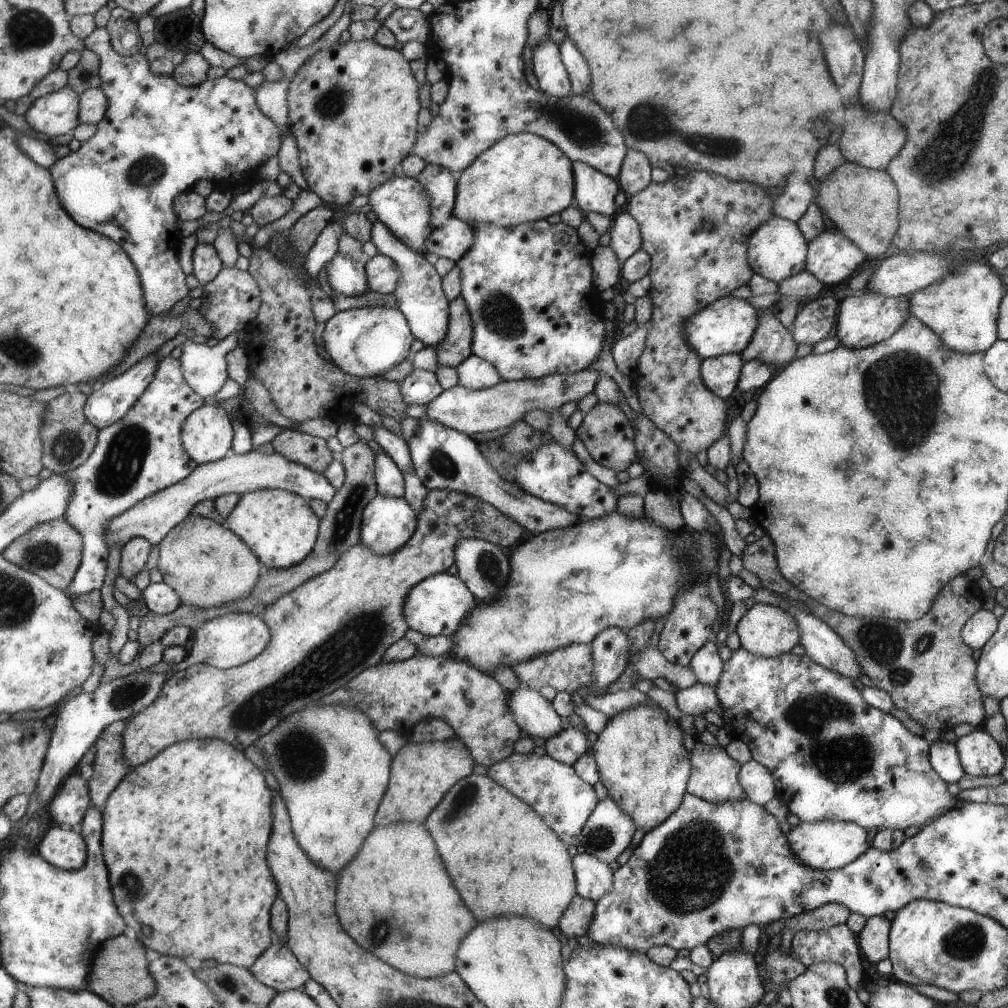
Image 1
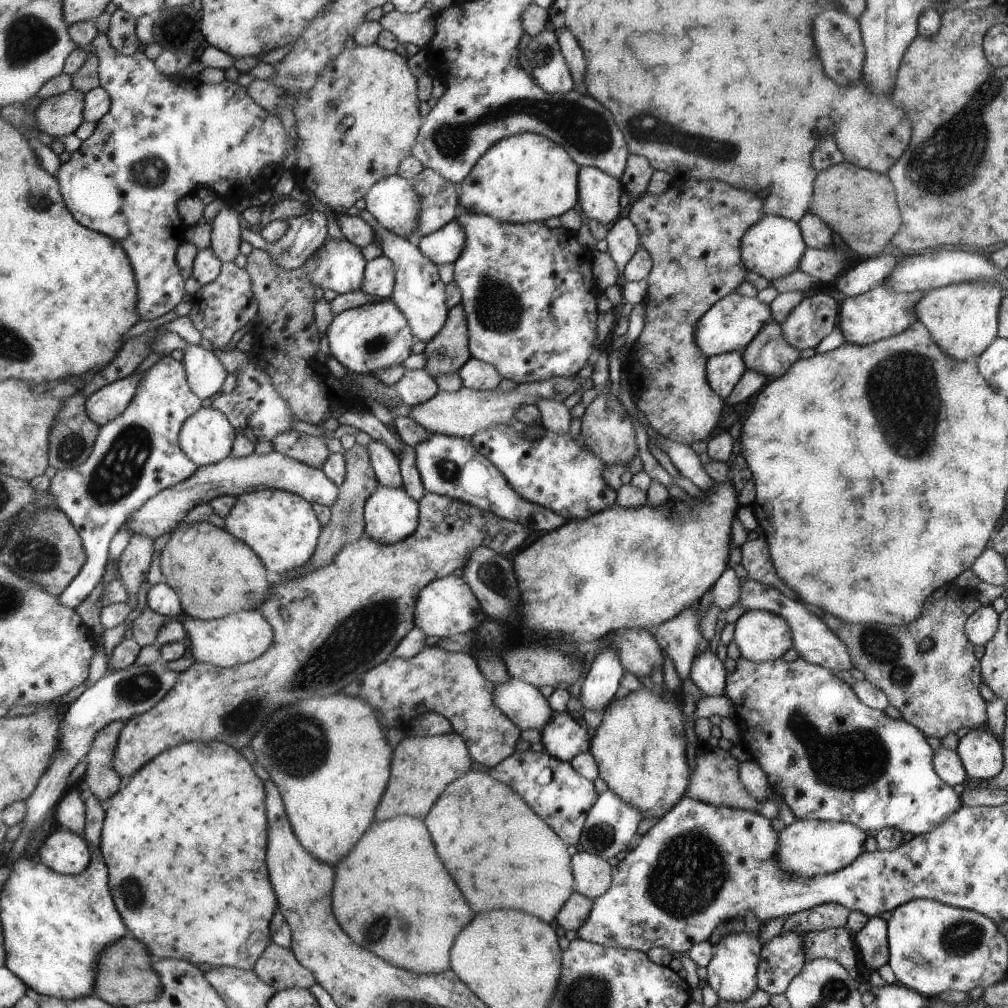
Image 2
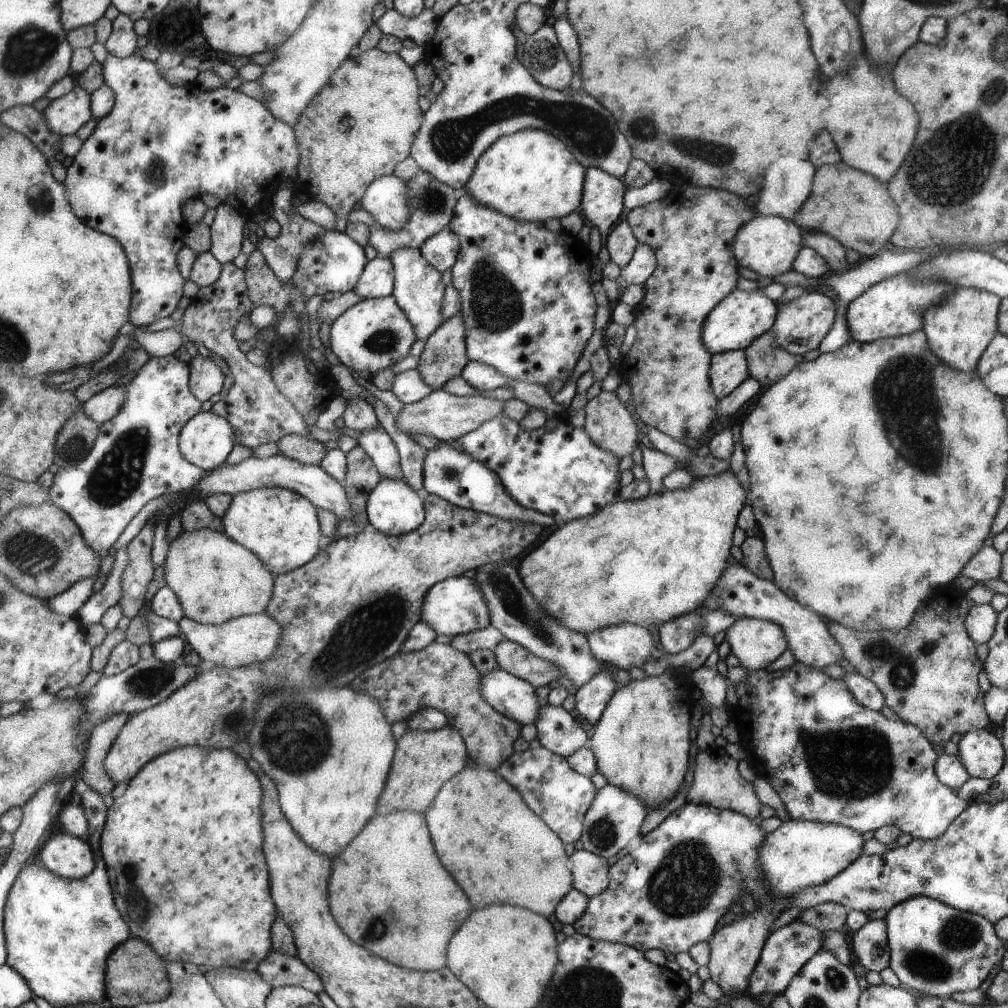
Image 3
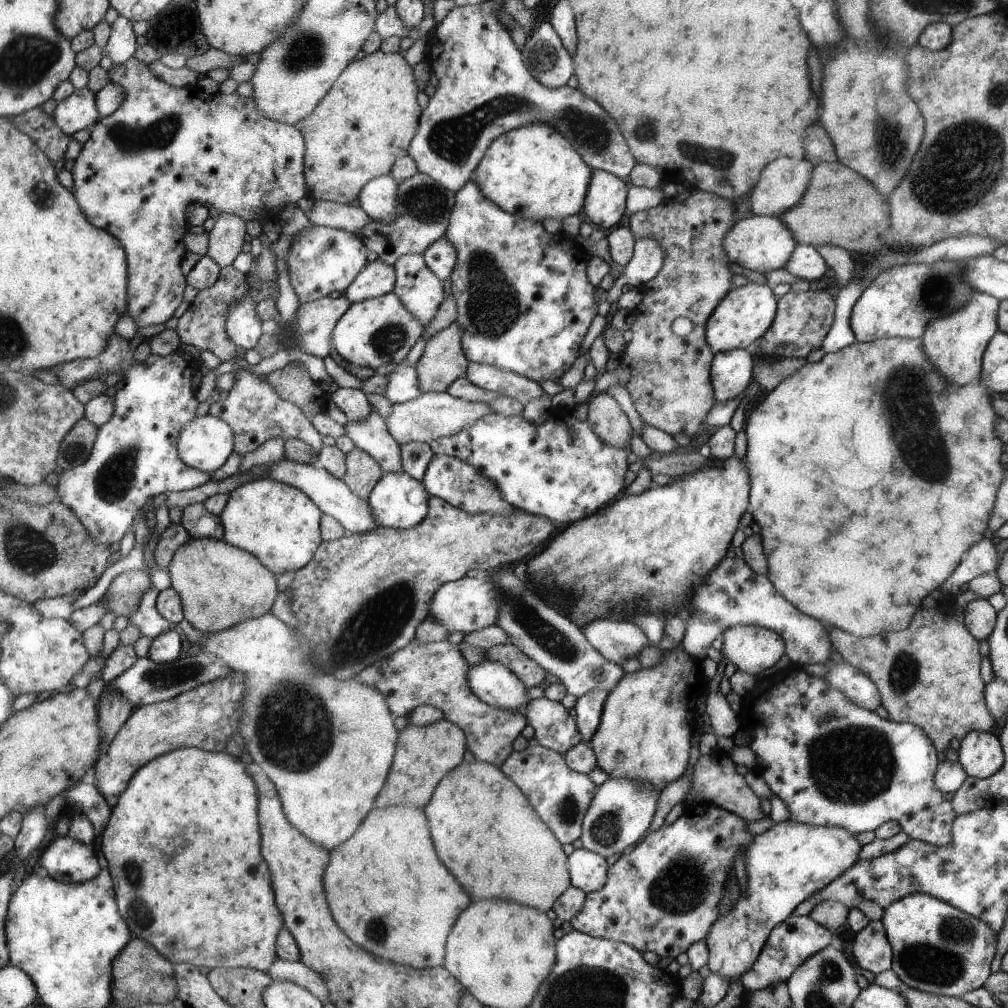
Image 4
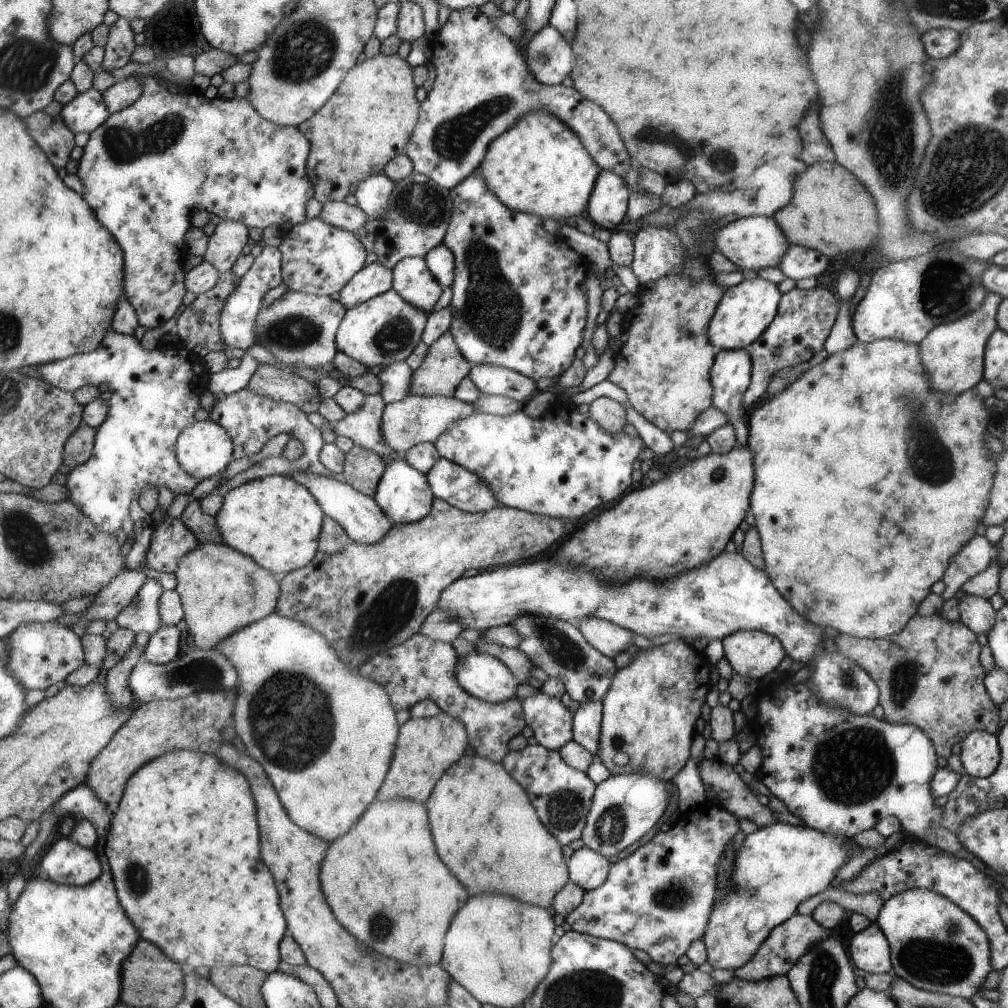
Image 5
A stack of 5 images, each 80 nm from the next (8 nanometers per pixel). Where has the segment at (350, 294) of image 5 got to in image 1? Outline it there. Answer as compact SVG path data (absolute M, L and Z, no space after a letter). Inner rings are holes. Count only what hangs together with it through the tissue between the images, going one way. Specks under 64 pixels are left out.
M377 253L365 261L368 290L376 293L393 293L398 286L401 270L390 257Z

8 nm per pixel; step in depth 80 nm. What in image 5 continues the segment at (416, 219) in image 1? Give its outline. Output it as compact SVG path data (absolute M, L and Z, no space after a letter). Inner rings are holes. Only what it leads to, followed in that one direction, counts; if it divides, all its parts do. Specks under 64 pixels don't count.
M382 172L369 175L353 191L356 205L371 219L385 218L395 182Z

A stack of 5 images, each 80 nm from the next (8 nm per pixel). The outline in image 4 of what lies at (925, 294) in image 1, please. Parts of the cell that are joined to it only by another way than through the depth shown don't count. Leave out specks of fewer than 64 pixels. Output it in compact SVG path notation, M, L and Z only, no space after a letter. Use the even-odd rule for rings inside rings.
M975 291L968 296L961 308L944 317L930 320L922 334L922 348L934 364L936 371L954 385L964 385L981 376L982 358L987 343L998 331L998 297Z

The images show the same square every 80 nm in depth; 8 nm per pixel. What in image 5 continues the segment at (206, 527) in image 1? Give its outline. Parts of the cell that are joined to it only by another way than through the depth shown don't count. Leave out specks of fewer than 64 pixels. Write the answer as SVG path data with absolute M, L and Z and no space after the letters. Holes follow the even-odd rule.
M201 543L182 558L175 572L192 645L209 650L234 632L273 614L282 595L276 573L263 568L254 558L223 543Z

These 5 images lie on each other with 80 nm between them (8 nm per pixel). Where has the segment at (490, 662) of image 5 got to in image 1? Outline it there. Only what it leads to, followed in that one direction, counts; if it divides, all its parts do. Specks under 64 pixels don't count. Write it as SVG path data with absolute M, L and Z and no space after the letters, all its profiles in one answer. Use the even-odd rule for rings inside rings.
M523 684L517 690L508 692L507 704L519 728L533 738L547 740L562 731L564 720L555 712L551 701Z

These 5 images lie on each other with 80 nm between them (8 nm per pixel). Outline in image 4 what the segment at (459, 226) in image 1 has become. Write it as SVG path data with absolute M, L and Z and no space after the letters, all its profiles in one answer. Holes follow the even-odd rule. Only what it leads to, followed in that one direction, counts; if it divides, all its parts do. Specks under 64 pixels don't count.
M444 236L435 239L423 252L423 258L427 268L442 281L451 274L457 252L455 247Z

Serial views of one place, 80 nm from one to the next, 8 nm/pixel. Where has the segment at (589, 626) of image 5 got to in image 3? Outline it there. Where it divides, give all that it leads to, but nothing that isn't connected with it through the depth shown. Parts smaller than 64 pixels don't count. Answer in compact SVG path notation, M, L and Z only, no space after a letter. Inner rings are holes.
M631 623L591 631L586 634L586 639L591 654L598 661L626 671L641 668L656 648L650 630Z

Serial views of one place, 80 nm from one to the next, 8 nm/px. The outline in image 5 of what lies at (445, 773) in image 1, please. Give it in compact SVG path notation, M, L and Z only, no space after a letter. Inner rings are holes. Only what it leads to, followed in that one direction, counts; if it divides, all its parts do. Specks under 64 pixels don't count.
M441 710L429 718L410 717L399 727L398 742L389 764L387 780L383 780L383 788L379 788L377 798L409 798L425 802L439 776L462 758L466 744L468 740L463 724Z

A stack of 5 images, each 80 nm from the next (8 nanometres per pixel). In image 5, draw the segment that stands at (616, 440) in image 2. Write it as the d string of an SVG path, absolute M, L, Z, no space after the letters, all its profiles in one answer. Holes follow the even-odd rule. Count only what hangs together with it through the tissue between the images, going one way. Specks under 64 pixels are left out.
M599 397L588 404L589 415L608 433L622 432L625 424L625 411L621 404L608 397Z

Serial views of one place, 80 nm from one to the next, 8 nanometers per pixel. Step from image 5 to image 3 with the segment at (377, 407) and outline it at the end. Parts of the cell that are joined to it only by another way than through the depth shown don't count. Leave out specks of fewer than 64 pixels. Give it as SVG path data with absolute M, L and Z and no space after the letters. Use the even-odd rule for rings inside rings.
M381 425L370 431L359 432L356 444L371 457L379 476L383 479L401 479L400 458L395 446Z

